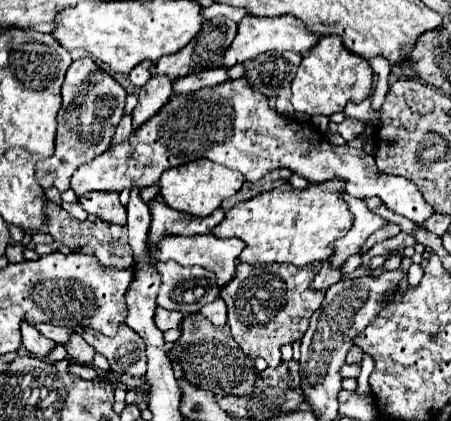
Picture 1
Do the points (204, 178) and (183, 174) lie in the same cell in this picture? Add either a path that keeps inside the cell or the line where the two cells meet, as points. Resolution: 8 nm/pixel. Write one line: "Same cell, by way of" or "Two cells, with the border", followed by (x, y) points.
Same cell, by way of (194, 178)

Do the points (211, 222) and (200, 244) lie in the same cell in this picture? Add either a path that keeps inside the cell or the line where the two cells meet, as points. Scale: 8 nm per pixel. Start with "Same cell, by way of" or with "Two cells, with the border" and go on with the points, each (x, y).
Two cells, with the border (157, 258), (158, 250), (156, 245), (162, 237), (171, 234), (185, 236), (212, 234)

